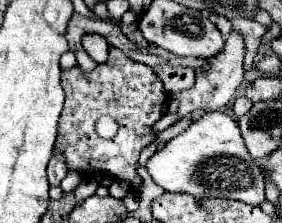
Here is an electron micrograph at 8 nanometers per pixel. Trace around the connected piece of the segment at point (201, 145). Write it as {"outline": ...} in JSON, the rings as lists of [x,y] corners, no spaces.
{"outline":[[[206,112],[194,120],[182,134],[168,140],[162,150],[148,160],[152,180],[166,192],[192,194],[202,198],[232,198],[258,206],[264,200],[264,174],[248,154],[238,124],[226,112]]]}

